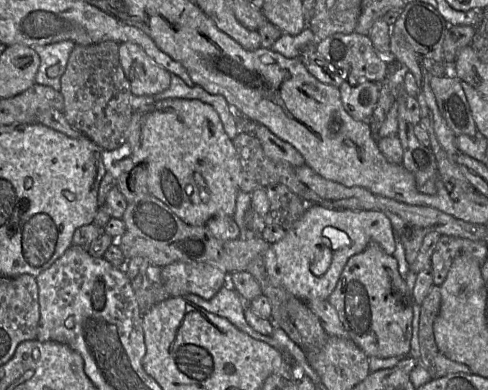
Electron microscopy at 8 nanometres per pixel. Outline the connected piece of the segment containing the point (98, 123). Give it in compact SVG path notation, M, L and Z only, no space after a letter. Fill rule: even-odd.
M114 41L75 45L60 81L63 114L68 123L107 151L115 150L128 141L129 124L134 112L134 95L120 62L119 46L120 43Z

